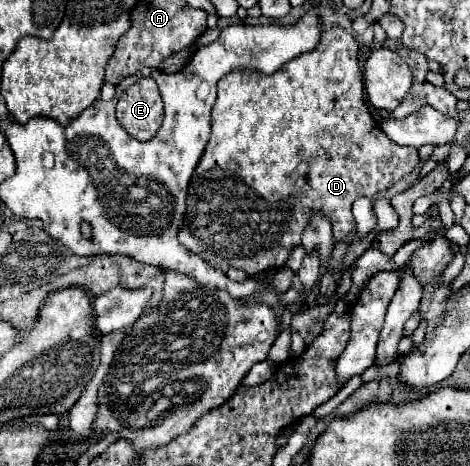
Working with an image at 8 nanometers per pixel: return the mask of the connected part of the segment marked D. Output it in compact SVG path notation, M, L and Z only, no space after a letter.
M331 28L321 36L315 50L295 56L293 60L283 64L283 68L279 68L273 74L239 70L239 72L231 72L231 74L227 74L219 80L219 84L217 84L217 102L215 102L213 114L211 114L211 138L205 146L205 152L203 152L203 156L201 156L201 160L199 160L199 164L197 164L193 176L191 176L189 188L187 188L187 200L185 200L187 208L185 208L183 224L179 228L179 244L185 246L191 254L201 256L209 266L219 268L221 272L227 272L229 268L239 268L239 270L247 272L247 276L257 276L257 274L267 272L267 270L283 268L287 264L291 252L297 246L301 246L303 228L309 224L313 214L325 214L333 224L335 240L343 242L345 238L351 236L351 232L355 228L355 218L353 218L353 212L351 212L353 202L361 196L375 196L377 192L387 190L395 182L409 176L411 170L417 164L419 164L417 150L407 148L407 146L397 146L395 142L391 142L369 112L369 106L367 106L367 100L365 100L363 74L361 74L359 62L357 62L357 42L355 42L355 38L343 28Z

